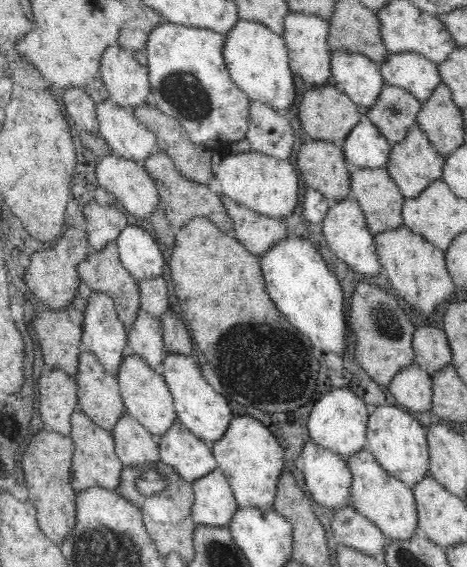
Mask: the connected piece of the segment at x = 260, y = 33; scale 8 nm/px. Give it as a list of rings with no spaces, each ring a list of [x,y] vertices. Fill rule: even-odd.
[[[238,19],[226,33],[222,57],[234,83],[248,94],[251,101],[261,101],[274,109],[287,113],[296,101],[294,73],[291,70],[285,39],[273,29],[249,19]]]

